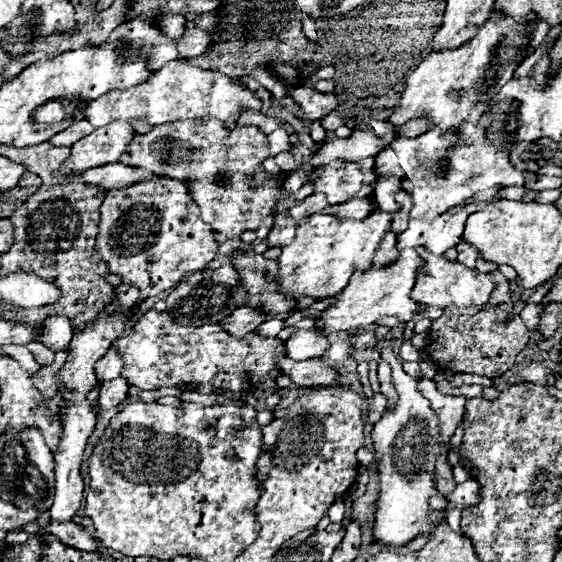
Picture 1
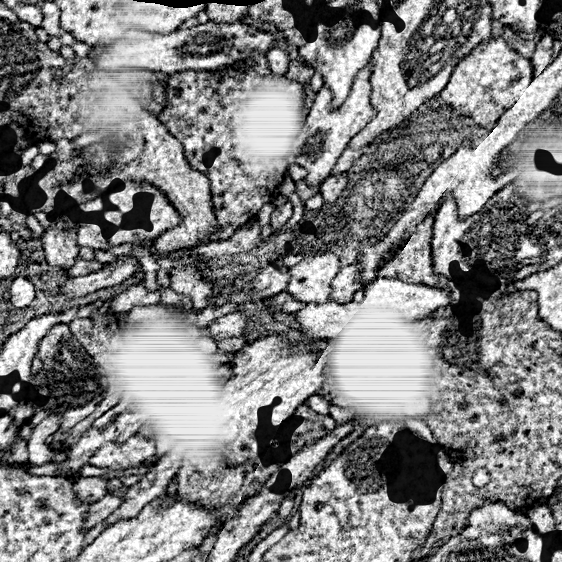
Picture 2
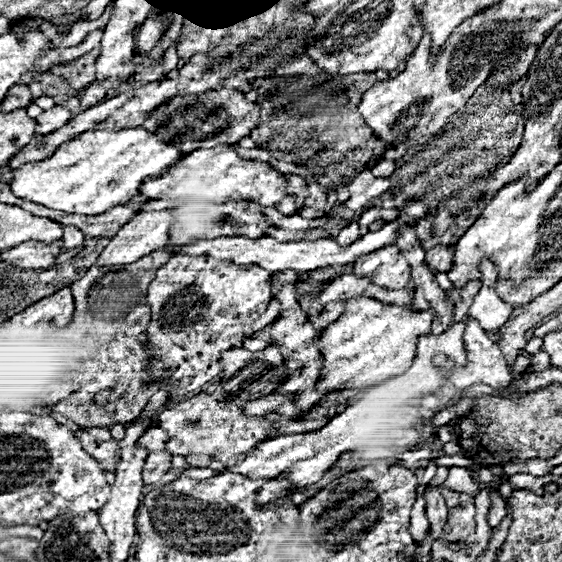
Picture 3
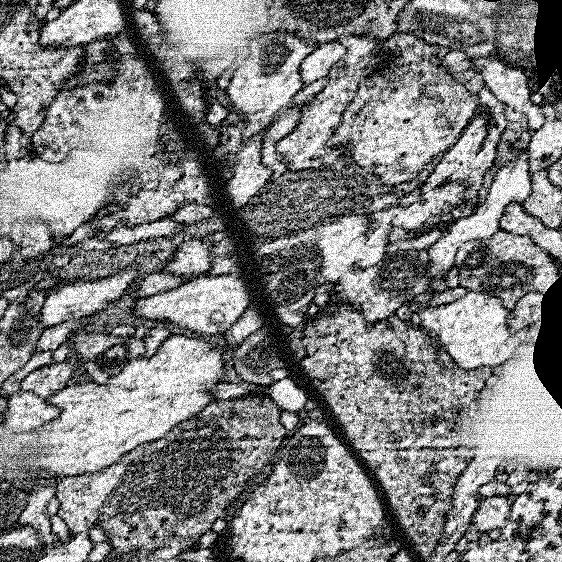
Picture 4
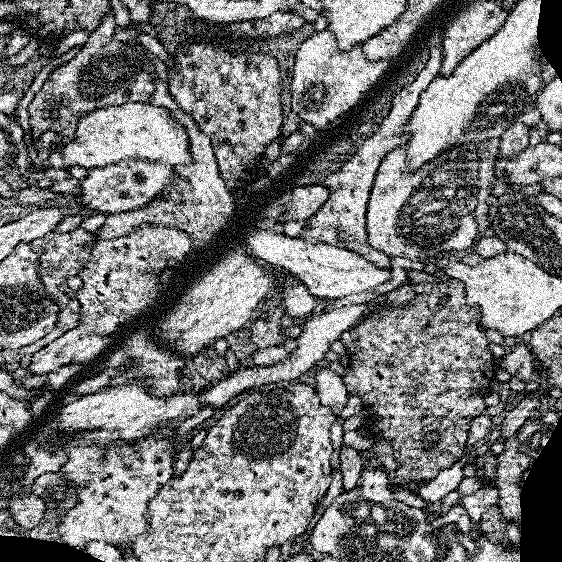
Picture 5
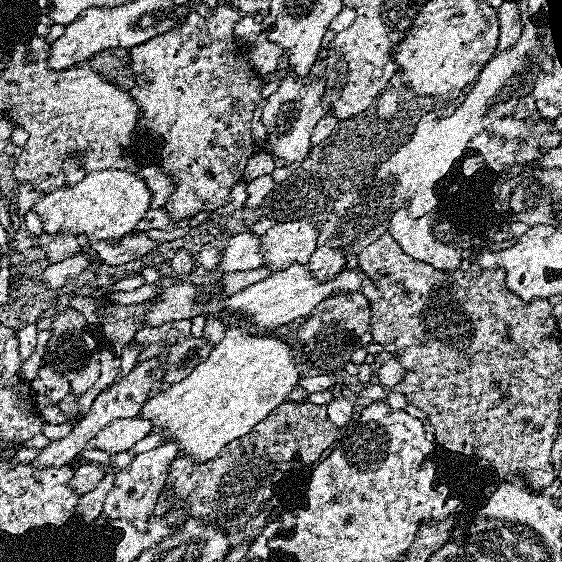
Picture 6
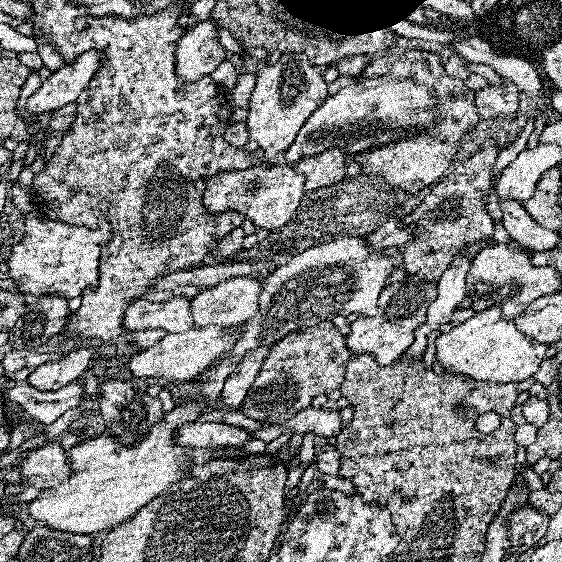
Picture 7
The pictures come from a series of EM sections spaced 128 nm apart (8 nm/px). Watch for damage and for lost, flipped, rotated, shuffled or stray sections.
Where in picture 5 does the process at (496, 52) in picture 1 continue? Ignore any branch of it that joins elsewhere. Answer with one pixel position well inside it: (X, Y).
(411, 216)

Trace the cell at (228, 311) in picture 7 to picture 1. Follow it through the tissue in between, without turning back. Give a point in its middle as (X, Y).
(341, 180)

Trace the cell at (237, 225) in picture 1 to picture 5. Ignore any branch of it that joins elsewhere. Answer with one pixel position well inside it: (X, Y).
(109, 191)

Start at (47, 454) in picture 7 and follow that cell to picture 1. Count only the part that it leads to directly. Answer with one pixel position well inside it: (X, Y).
(156, 353)

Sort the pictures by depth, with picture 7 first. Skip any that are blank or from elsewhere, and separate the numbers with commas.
7, 4, 6, 2, 5, 3, 1

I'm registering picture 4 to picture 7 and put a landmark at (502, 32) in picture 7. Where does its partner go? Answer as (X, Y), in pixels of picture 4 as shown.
(492, 39)

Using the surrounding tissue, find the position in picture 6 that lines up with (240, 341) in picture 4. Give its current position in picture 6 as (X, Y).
(286, 338)

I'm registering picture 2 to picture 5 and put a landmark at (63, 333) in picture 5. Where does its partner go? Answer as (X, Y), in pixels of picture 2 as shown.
(109, 408)

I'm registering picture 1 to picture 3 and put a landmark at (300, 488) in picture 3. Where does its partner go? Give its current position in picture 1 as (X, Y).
(248, 413)

